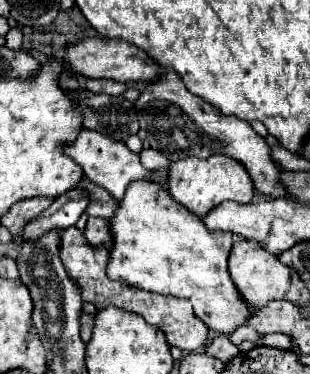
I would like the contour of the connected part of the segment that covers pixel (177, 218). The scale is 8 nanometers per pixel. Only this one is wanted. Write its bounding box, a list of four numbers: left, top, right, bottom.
[106,182,254,334]

